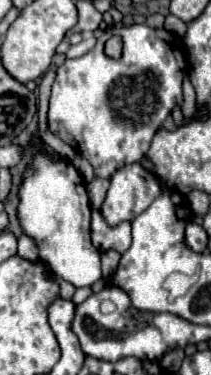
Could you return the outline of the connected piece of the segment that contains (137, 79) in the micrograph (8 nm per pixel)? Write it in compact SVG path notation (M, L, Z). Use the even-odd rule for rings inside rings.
M134 24L128 28L114 28L104 32L96 46L74 60L66 60L58 70L52 84L50 96L50 110L48 110L48 124L50 130L60 136L66 144L70 144L76 152L80 152L94 168L94 174L100 178L112 176L118 168L126 164L140 162L140 158L148 152L150 140L160 130L166 116L176 108L182 106L182 80L186 76L186 50L182 40L178 40L168 30L150 28L146 24ZM118 34L122 38L122 56L108 58L104 54L104 44L110 36Z

